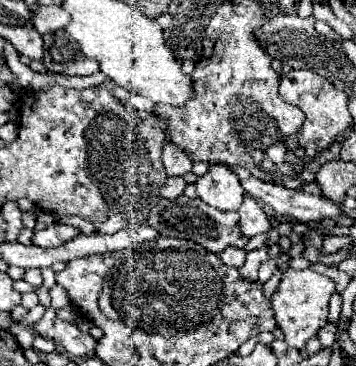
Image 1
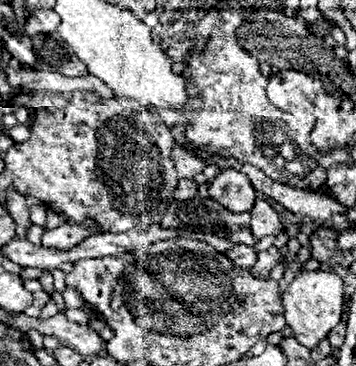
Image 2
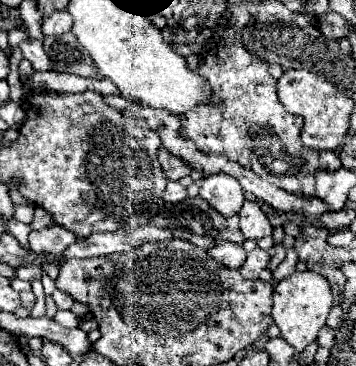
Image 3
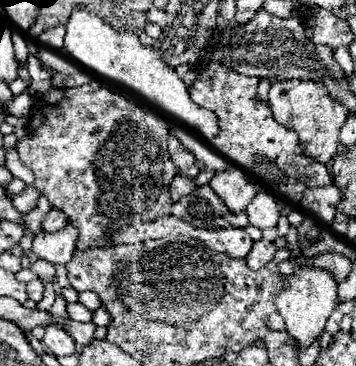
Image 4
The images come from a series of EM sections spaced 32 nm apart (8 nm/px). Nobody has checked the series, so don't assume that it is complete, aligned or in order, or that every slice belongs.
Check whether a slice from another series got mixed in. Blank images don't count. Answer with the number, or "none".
none

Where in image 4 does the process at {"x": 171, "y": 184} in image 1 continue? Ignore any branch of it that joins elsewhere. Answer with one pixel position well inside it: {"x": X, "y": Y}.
{"x": 181, "y": 186}

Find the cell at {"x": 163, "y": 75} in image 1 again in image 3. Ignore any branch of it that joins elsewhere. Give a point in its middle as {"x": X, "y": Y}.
{"x": 129, "y": 48}

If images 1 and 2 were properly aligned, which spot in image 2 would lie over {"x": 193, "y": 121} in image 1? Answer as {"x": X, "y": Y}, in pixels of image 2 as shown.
{"x": 204, "y": 121}

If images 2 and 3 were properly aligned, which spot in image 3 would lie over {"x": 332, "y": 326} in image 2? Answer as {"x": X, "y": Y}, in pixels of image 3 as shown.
{"x": 321, "y": 326}

